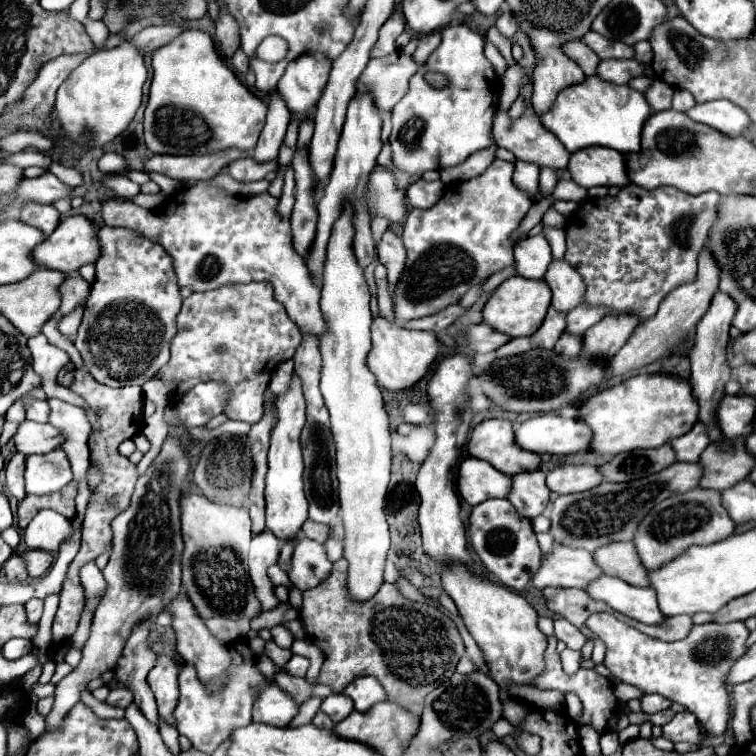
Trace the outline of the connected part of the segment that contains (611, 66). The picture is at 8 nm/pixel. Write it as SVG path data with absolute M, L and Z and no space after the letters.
M603 59L597 65L597 77L611 81L611 83L617 83L617 85L627 85L629 79L633 79L637 75L647 75L647 73L641 67L641 63L635 59L627 59L627 61Z

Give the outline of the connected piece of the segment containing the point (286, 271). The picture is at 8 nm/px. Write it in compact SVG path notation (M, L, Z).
M197 181L191 187L181 189L165 207L149 211L132 201L118 201L110 198L102 205L102 217L109 227L125 227L149 241L157 241L171 257L179 287L189 287L191 291L209 291L229 283L249 283L249 281L269 281L277 293L277 301L283 303L287 315L299 325L299 329L321 339L325 331L325 317L319 309L321 289L311 281L305 259L293 249L293 235L289 219L277 213L279 199L269 193L235 197L225 189L211 185L209 181Z

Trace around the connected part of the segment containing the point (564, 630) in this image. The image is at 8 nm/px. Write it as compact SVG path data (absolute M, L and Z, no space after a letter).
M555 619L555 637L575 651L581 651L581 647L585 645L585 635L567 619Z

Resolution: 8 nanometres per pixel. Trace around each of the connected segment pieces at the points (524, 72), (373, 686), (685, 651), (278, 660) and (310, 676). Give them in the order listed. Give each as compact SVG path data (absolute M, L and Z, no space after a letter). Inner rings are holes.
M537 57L535 63L533 63L531 67L527 67L527 69L521 67L519 63L515 63L515 65L511 65L511 67L503 73L503 77L501 77L501 81L503 81L503 91L501 91L501 97L499 97L499 111L505 111L505 113L507 113L507 111L511 109L513 101L519 97L521 87L529 83L531 73L533 73L533 69L537 67L537 63L539 63L539 57Z
M361 677L357 681L353 681L347 689L345 695L349 695L355 703L355 709L365 713L369 711L375 703L385 701L385 691L381 691L381 683L377 683L377 679L369 679L369 677Z
M593 613L585 625L597 639L607 645L605 667L619 681L635 685L643 693L659 693L669 701L681 703L697 715L705 735L717 737L727 731L729 693L725 689L725 675L737 657L747 651L745 641L749 631L741 621L725 625L695 625L689 637L675 643L665 643L643 635L641 631L627 627L623 621L617 621L617 617L611 613Z
M271 639L271 641L267 641L267 645L265 645L265 655L267 655L275 665L283 667L283 665L291 659L293 651L291 651L291 649L281 649L281 647Z
M295 641L295 643L293 643L293 651L295 651L295 653L301 653L303 657L307 657L307 659L311 661L305 679L313 685L313 679L317 679L317 671L321 669L323 659L325 659L323 653L319 651L317 645L313 645L313 643L309 643L309 641Z

